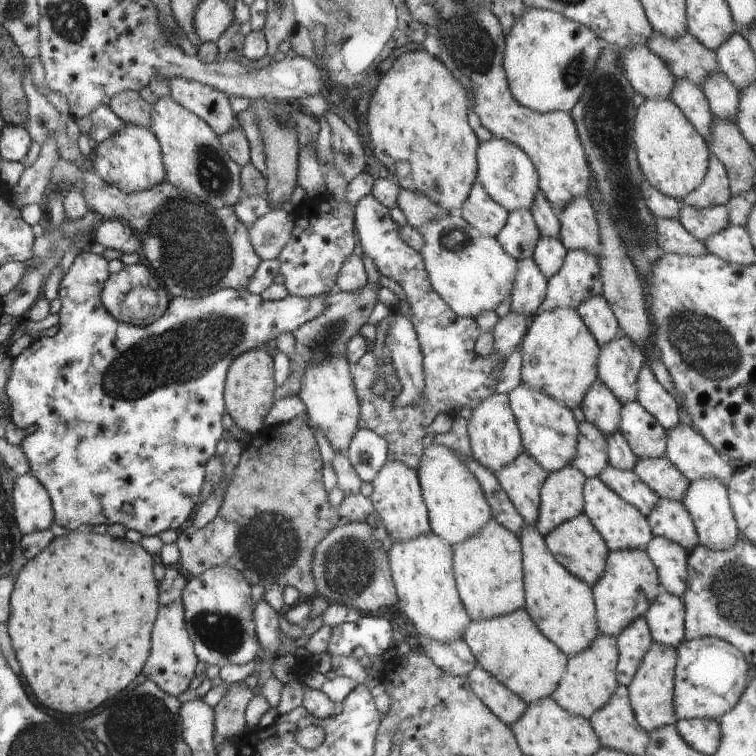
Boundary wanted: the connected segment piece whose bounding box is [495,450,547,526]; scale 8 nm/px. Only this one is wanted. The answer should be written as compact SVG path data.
M523 450L514 462L497 470L495 475L524 522L535 526L540 508L540 489L547 472Z

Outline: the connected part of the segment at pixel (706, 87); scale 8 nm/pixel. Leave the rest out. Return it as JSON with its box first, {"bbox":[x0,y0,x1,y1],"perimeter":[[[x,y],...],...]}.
{"bbox":[701,73,739,122],"perimeter":[[[724,73],[714,74],[704,80],[701,86],[708,100],[712,114],[724,122],[736,122],[738,116],[739,92]]]}

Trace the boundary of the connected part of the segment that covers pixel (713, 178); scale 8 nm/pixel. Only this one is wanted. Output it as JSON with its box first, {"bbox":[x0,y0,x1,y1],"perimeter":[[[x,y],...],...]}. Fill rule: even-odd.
{"bbox":[683,154,731,208],"perimeter":[[[711,154],[708,172],[706,172],[702,184],[683,198],[683,201],[692,208],[710,208],[711,206],[725,206],[731,196],[725,166],[716,158],[716,155]]]}

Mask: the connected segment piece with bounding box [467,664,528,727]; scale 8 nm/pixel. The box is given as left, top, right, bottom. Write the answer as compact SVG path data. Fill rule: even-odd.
M477 664L467 677L476 698L509 727L526 712L528 708L526 702L500 684L490 672L486 672L480 665Z

